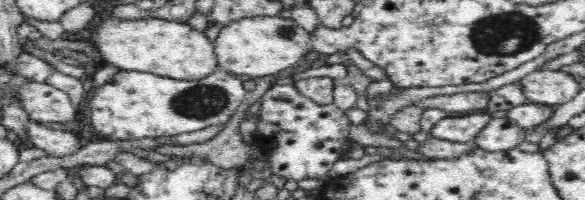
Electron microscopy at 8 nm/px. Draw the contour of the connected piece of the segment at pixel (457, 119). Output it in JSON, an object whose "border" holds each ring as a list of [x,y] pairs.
{"border":[[[487,113],[448,115],[439,120],[431,129],[433,136],[455,143],[474,144],[473,141],[491,119]]]}

